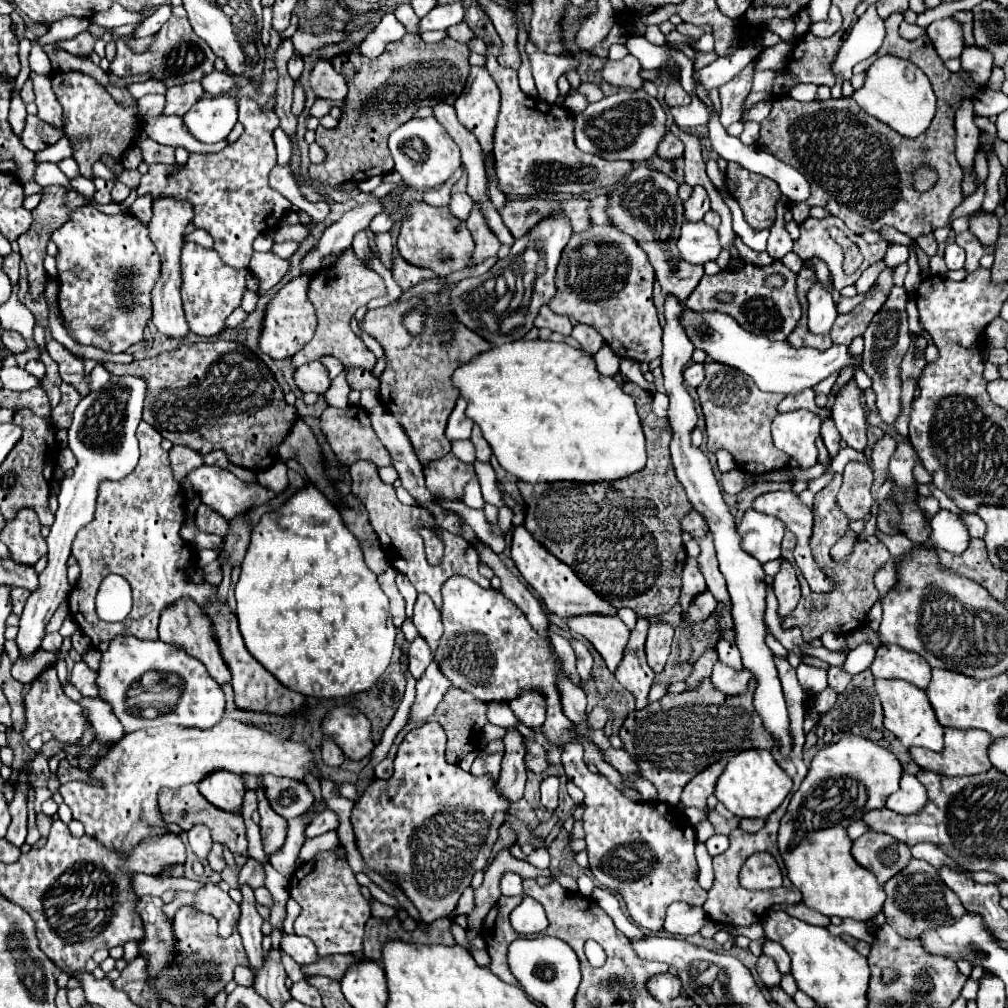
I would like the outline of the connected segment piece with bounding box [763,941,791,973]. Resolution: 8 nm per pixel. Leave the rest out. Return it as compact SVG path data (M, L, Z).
M763 941L763 955L773 957L781 973L789 973L789 963L791 963L791 959L789 959L787 951L785 951L779 943L775 943L775 941Z

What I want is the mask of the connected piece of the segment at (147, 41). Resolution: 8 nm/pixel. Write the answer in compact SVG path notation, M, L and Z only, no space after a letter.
M151 35L151 37L143 37L143 39L133 39L133 37L125 37L125 41L127 41L127 45L135 51L135 53L145 53L151 45L153 45L153 41L155 41L155 35Z

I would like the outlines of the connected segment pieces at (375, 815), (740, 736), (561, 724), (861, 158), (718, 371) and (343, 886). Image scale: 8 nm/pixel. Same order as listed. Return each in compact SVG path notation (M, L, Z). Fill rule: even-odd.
M425 723L425 725L415 727L413 731L409 731L405 735L403 743L399 745L399 751L397 751L397 757L395 757L397 771L393 773L393 777L385 779L385 781L375 779L371 785L367 785L365 793L355 803L353 815L351 815L351 823L353 823L353 831L355 831L355 843L357 843L357 849L359 849L361 857L363 857L363 861L365 861L365 865L369 869L373 869L375 873L379 873L379 875L395 875L395 879L397 879L399 887L403 889L403 893L417 907L423 923L433 923L433 921L437 921L441 917L447 917L455 909L463 889L471 885L473 873L479 871L479 869L485 869L487 859L489 859L491 849L493 849L493 843L497 841L497 835L499 835L499 827L503 825L505 815L507 815L509 805L511 805L511 801L499 791L499 779L493 779L491 775L473 775L469 771L463 771L459 765L449 765L445 761L445 741L447 741L447 737L445 737L445 731L443 731L443 727L439 723Z
M709 679L695 691L677 695L667 693L663 699L649 703L645 709L633 709L621 725L619 739L637 763L639 773L657 787L659 801L667 805L675 805L683 787L705 767L725 757L727 751L733 755L743 749L773 747L773 739L755 715L751 689L745 695L729 697L715 691Z
M451 575L443 587L443 607L441 607L441 619L443 619L443 635L439 639L439 647L435 649L433 657L439 665L441 673L451 681L453 687L463 689L477 699L489 703L489 701L513 701L519 697L525 689L541 689L547 697L547 719L543 723L545 735L553 743L569 743L569 727L571 721L563 715L561 703L559 703L559 691L557 691L557 667L561 669L561 661L557 659L553 647L547 639L537 635L533 627L527 623L527 617L515 603L511 603L501 591L497 589L483 589L475 585L465 575Z
M893 13L884 20L886 35L881 45L881 49L877 51L869 59L863 60L853 67L853 74L859 74L860 71L865 72L877 58L884 55L895 55L895 57L903 57L909 61L917 61L917 67L923 69L923 73L929 77L933 91L937 95L937 113L929 125L929 129L919 135L917 139L907 139L903 135L899 135L895 129L891 129L889 125L881 123L879 119L867 115L859 105L855 105L855 101L851 99L827 99L827 101L795 101L791 95L775 95L773 97L773 107L767 119L761 121L761 131L759 131L759 149L775 155L779 161L799 169L807 181L811 183L811 197L807 201L801 203L793 203L791 211L793 211L793 219L797 223L803 223L805 217L809 217L809 207L811 205L821 205L825 209L829 209L835 217L839 217L851 231L855 233L863 233L867 229L871 231L879 231L883 225L891 225L903 233L909 235L929 235L933 229L937 227L945 227L951 223L951 217L947 217L949 213L923 213L923 209L955 209L957 203L961 201L961 177L963 177L963 169L955 159L955 129L953 129L953 117L955 111L961 107L963 99L971 99L971 95L977 95L979 89L985 89L987 85L979 85L971 79L971 75L967 71L959 71L959 73L951 73L949 69L945 69L943 61L939 59L939 55L933 49L933 43L927 35L917 37L915 41L907 41L899 35L899 24L903 21L901 13ZM923 149L929 149L927 155L923 155ZM919 165L931 165L931 169L937 173L937 181L933 185L933 189L929 191L917 191L913 187L913 179L915 173L919 169ZM845 167L853 167L855 171L839 171Z
M705 361L705 379L697 387L697 395L705 415L707 449L711 453L717 453L719 449L729 451L737 465L741 465L739 469L749 471L751 475L787 467L789 457L775 449L771 439L771 423L783 395L763 393L755 387L755 383L751 383L751 379L747 379L747 375L743 375L743 371L735 371L735 367L713 361Z
M337 849L315 855L309 863L297 867L291 883L291 897L301 905L301 915L295 921L295 933L309 937L319 957L333 953L359 953L363 943L363 927L369 919L369 907L365 897L359 891L355 873L343 857L337 855Z

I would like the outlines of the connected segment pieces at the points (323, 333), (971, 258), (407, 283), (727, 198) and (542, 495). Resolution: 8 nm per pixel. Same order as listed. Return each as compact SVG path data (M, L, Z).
M353 247L343 251L337 257L335 265L319 269L311 277L309 291L307 291L307 297L317 311L317 331L315 331L315 337L299 353L295 353L291 357L291 365L299 367L299 365L311 363L315 359L321 359L325 355L333 355L345 367L361 367L361 369L371 371L375 365L375 355L365 347L365 343L361 339L355 339L355 333L351 329L351 319L359 307L363 307L371 299L383 297L383 295L387 295L385 281L357 259Z
M965 231L965 233L957 235L955 237L955 243L959 247L963 247L965 253L967 253L967 261L965 261L965 267L963 267L967 273L973 273L979 267L979 259L983 255L993 253L993 247L991 245L983 245L971 231Z
M399 255L393 257L391 275L393 275L393 279L399 283L399 287L401 287L403 291L411 289L411 287L417 285L421 279L431 279L431 277L435 277L435 275L431 275L431 271L421 271L419 267L407 265L403 259L399 259Z
M727 192L719 193L725 203L729 205L731 213L733 213L733 229L735 229L735 233L743 239L743 243L745 243L747 247L751 247L751 249L755 249L755 251L765 251L765 243L767 243L770 230L755 231L755 229L751 229L751 227L745 223L745 219L743 219L743 215L741 215L741 209L739 209L737 201Z
M631 381L623 383L623 391L635 399L641 427L647 437L645 469L615 481L599 481L599 483L555 481L555 483L541 483L541 485L517 481L517 487L525 501L525 513L527 513L525 527L539 543L543 543L557 559L567 563L587 587L591 587L599 597L603 597L615 609L629 607L637 613L637 617L655 617L669 611L679 599L681 573L687 559L681 541L681 519L693 509L693 505L687 499L685 487L677 479L671 463L671 455L669 455L669 443L673 437L671 425L667 423L667 419L659 419L651 411L653 395Z

